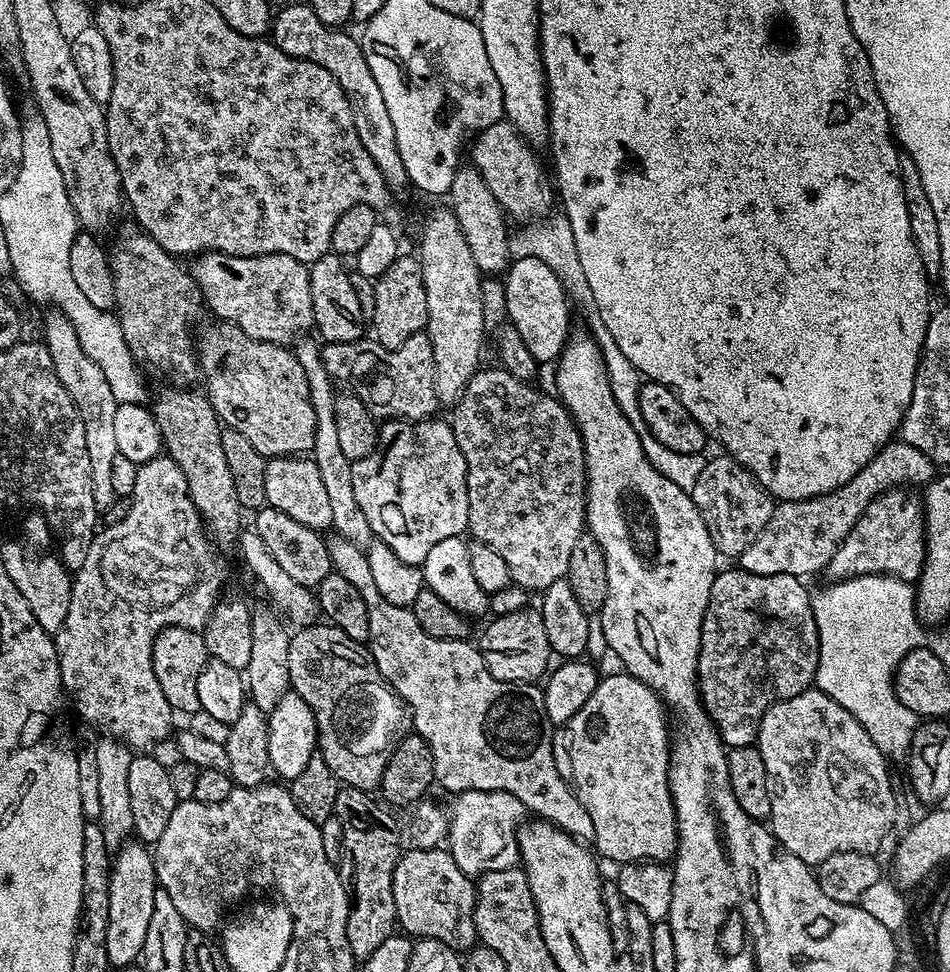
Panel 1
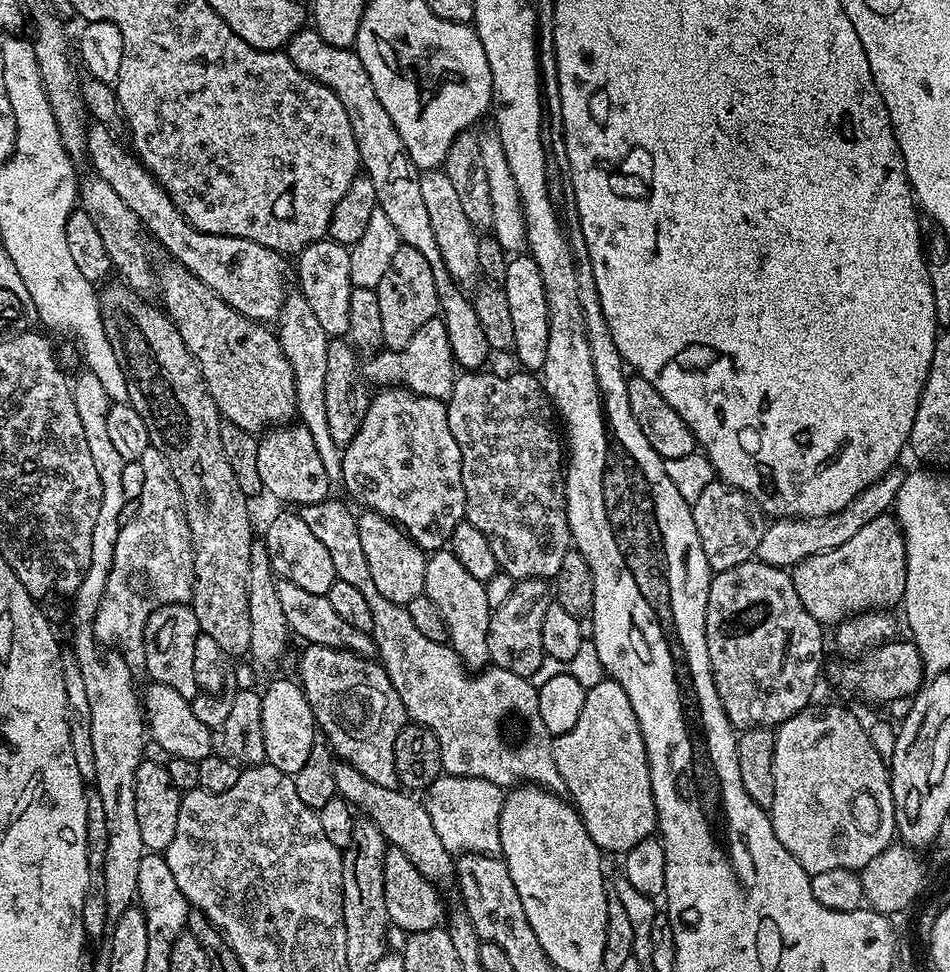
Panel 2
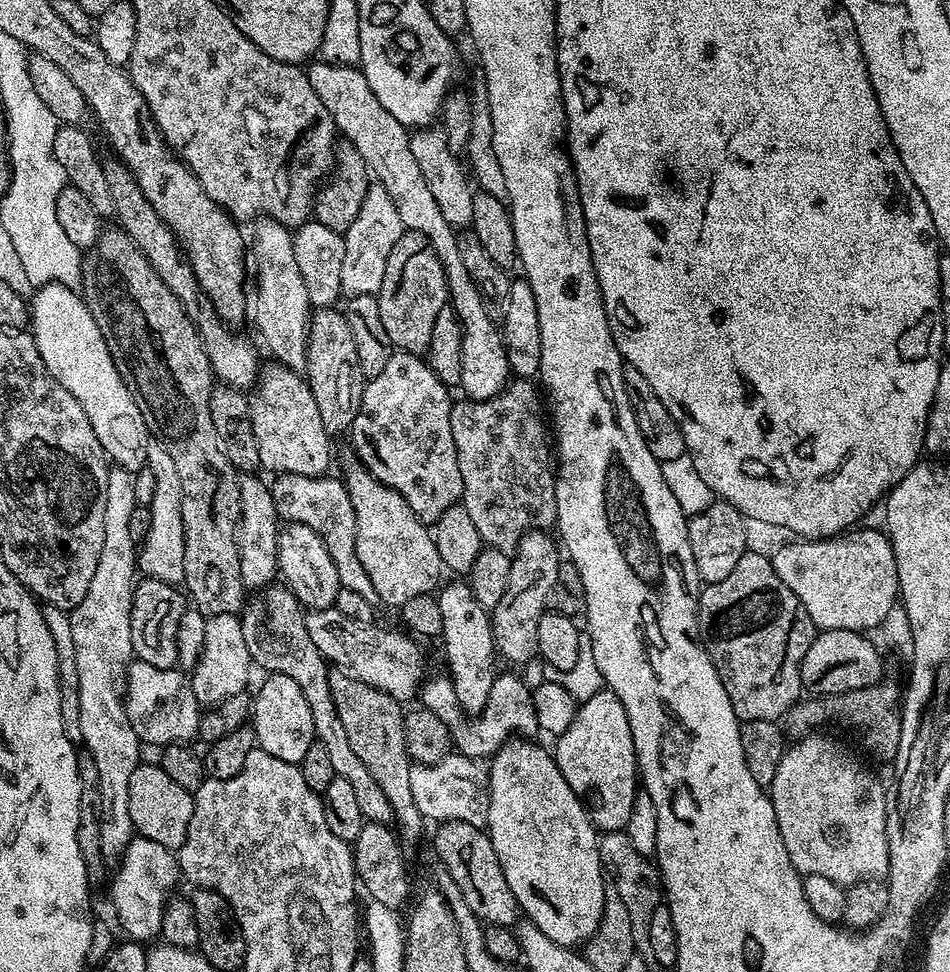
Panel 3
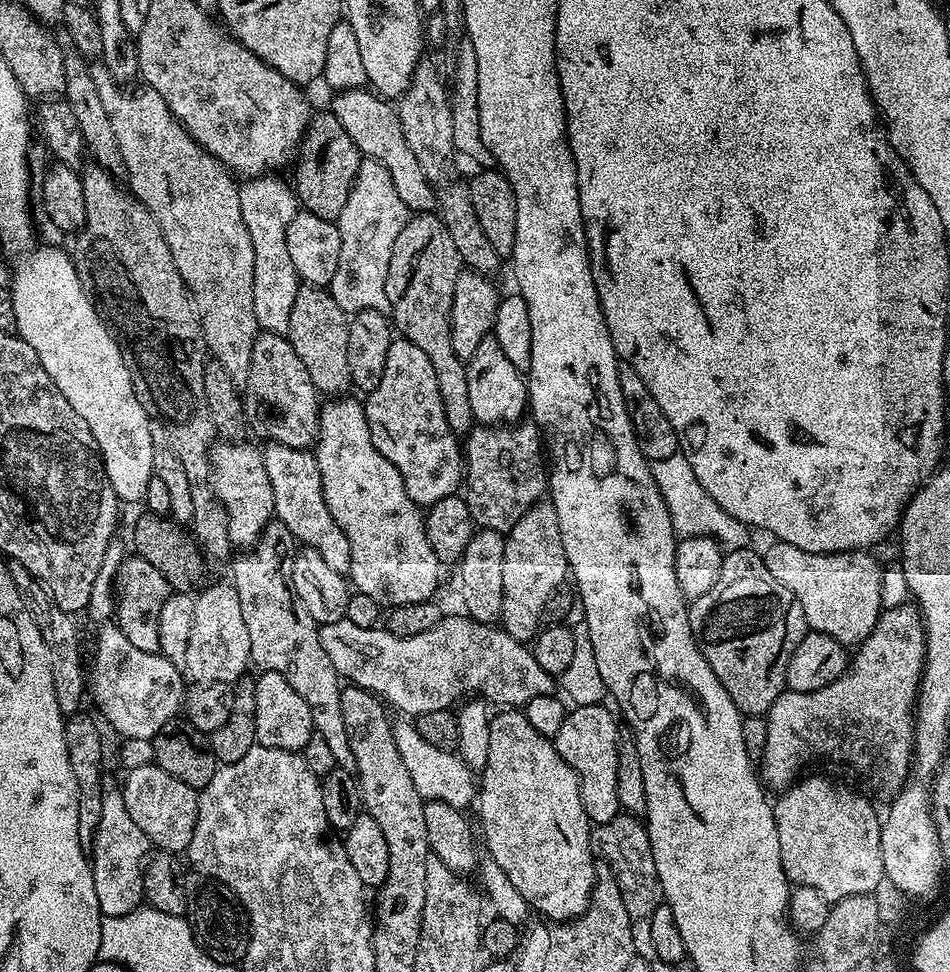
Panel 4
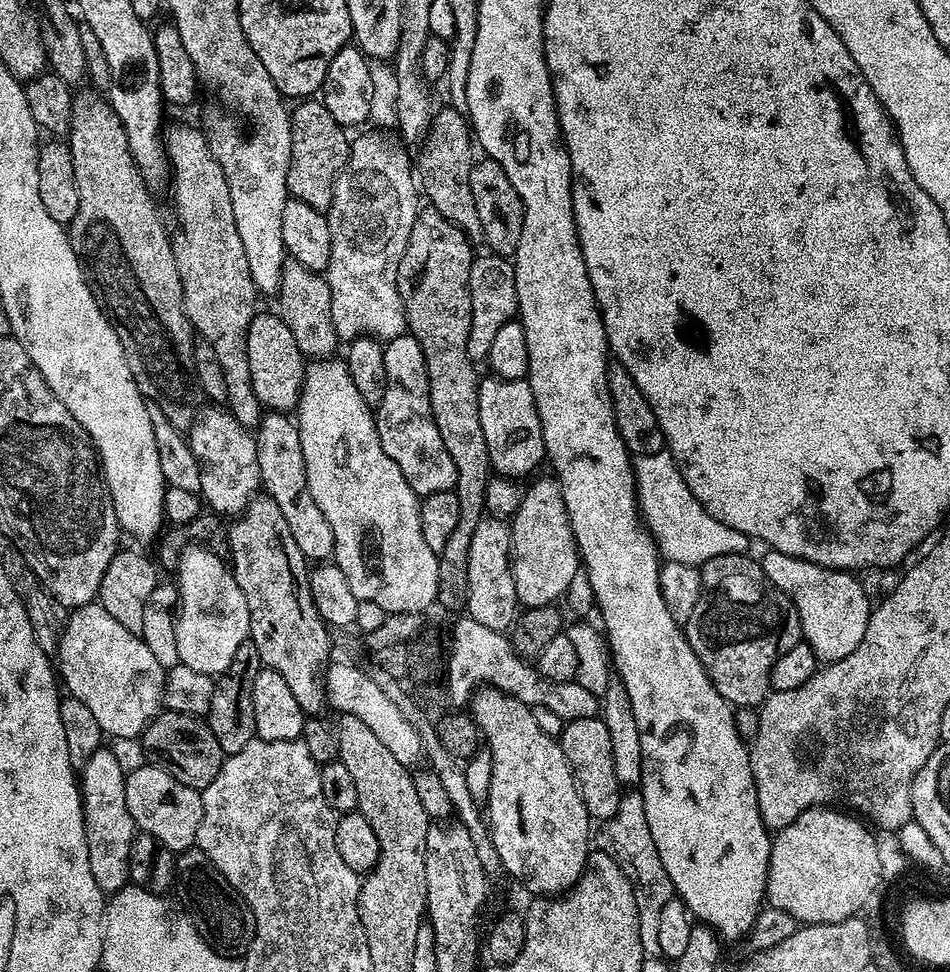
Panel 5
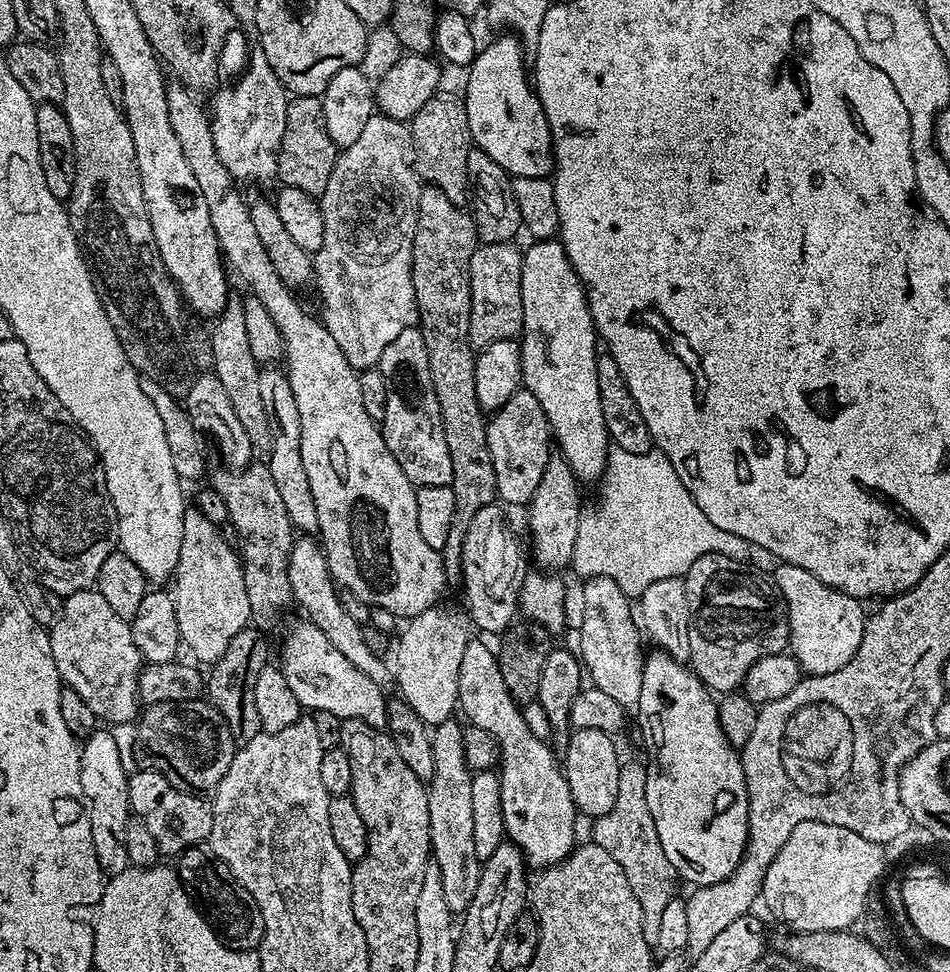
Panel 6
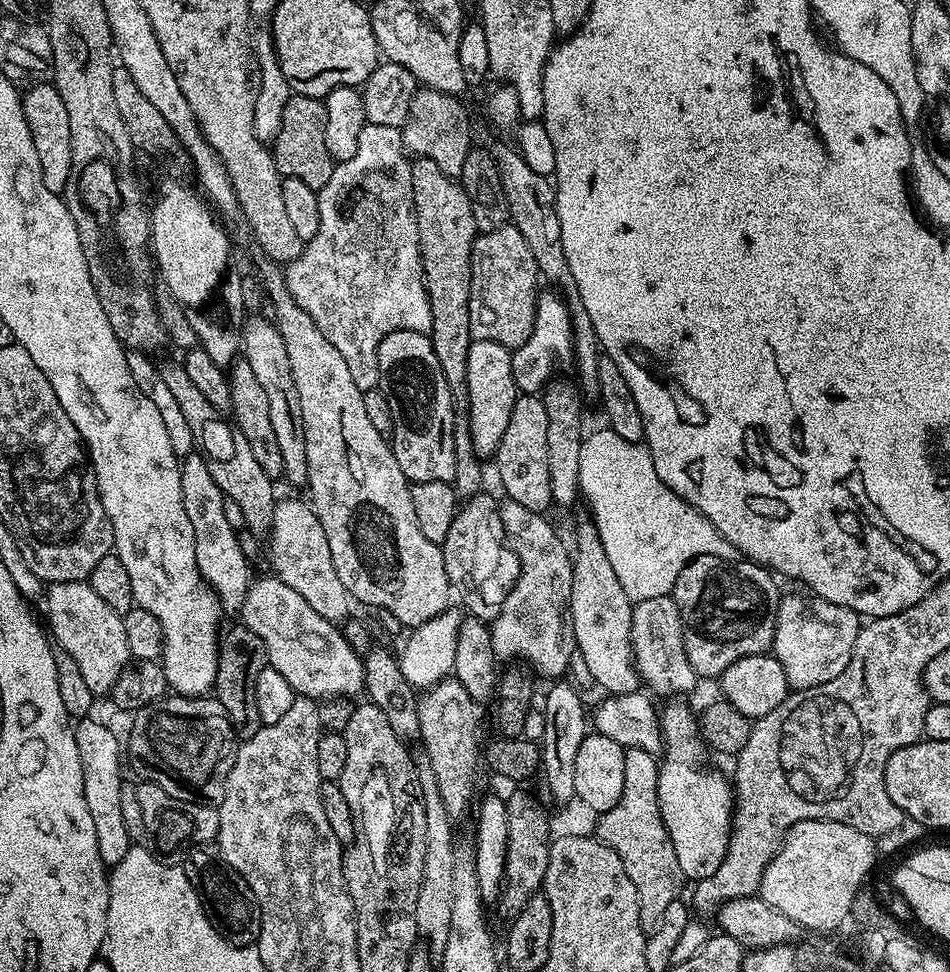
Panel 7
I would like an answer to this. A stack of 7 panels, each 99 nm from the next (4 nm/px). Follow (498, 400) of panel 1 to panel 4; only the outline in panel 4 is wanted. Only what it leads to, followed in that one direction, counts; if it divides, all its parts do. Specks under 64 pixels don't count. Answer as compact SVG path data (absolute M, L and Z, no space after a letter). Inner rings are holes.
M532 422L476 426L467 433L462 448L462 495L480 528L507 534L530 506L545 499L550 476L546 471L545 453L544 456L540 453L540 440L542 433Z

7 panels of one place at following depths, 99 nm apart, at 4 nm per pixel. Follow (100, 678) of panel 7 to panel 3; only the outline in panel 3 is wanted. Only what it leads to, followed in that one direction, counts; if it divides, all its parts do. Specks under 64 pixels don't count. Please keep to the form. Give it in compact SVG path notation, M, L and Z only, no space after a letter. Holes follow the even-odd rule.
M133 659L128 666L124 705L130 726L141 741L167 746L197 739L202 705L194 698L191 679L179 667L158 670L150 662Z

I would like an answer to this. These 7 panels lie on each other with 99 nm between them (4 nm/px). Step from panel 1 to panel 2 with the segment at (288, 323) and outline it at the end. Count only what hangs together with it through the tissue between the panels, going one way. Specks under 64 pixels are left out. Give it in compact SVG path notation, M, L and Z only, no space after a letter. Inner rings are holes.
M89 123L86 160L92 163L91 171L100 176L102 182L107 182L118 193L118 198L122 198L122 202L134 210L134 214L138 214L144 223L145 233L154 240L156 238L171 259L186 266L192 274L206 282L210 290L214 290L244 316L261 322L275 321L282 310L284 299L290 295L290 268L284 265L285 257L272 248L250 242L250 238L198 231L181 214L171 196L153 179L152 173L127 147L124 149L116 141L112 132L115 131L109 125Z

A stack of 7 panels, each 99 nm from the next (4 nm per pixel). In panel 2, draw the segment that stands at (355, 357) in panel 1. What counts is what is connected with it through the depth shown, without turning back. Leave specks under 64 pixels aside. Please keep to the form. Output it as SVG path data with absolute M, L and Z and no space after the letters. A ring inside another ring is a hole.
M436 315L425 322L410 342L399 350L376 350L372 356L363 361L362 376L369 385L396 386L403 385L419 396L430 396L435 400L448 401L452 387L458 375L458 365L454 354L450 350L450 334L446 334L444 317Z

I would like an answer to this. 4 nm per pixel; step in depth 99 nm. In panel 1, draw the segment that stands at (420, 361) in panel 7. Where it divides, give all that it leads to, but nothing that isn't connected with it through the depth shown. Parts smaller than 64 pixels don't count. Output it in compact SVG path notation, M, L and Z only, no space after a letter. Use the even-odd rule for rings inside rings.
M447 419L385 420L376 433L376 448L366 458L352 461L350 478L354 485L354 498L370 522L373 537L380 540L402 562L423 565L426 554L437 542L446 542L468 532L468 491L466 490L466 458L458 450L454 430Z

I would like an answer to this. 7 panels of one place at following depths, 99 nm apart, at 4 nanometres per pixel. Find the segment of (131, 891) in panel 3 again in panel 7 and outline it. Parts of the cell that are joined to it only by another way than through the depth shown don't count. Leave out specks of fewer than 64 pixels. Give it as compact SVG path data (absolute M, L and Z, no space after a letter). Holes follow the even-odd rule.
M81 719L74 728L78 754L82 758L82 786L90 818L94 818L94 834L98 834L98 854L102 854L102 862L106 866L115 866L134 847L130 834L126 834L126 822L122 819L122 786L126 782L125 777L120 777L122 754L107 723L103 719L92 719Z

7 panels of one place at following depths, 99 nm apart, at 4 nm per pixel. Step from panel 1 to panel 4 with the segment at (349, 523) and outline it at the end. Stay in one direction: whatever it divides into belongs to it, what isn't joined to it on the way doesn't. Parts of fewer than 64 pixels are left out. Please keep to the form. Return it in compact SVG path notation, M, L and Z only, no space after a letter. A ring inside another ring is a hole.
M261 174L245 179L239 185L239 189L242 222L246 222L246 230L254 246L254 318L263 331L284 334L290 326L290 306L294 306L294 298L302 286L302 281L294 270L294 262L290 262L290 253L286 251L286 226L290 226L290 218L294 218L298 210L298 201L289 181L287 184L286 181L272 175L276 174Z

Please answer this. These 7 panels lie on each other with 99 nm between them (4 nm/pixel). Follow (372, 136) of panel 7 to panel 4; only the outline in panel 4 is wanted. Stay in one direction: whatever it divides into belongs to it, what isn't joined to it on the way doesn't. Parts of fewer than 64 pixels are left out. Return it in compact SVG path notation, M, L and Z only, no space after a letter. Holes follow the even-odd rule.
M361 159L350 198L346 198L342 214L334 221L342 238L342 254L338 254L338 270L334 270L330 291L342 311L349 314L362 310L389 311L386 274L390 270L390 253L409 215L410 209L404 205L402 198L398 198L398 189L386 166L376 160Z

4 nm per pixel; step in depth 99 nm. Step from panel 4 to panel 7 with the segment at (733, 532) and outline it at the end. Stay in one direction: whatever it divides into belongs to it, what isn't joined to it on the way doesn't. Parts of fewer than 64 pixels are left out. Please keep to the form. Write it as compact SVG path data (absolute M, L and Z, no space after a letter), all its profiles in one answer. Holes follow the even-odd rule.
M601 426L597 432L592 432L589 436L587 433L581 439L580 453L578 454L578 474L580 475L580 494L582 495L582 500L588 503L589 510L592 511L590 519L595 524L598 534L602 538L602 550L606 550L606 558L610 558L610 566L614 570L614 575L617 576L622 590L626 590L626 598L630 598L633 605L638 602L646 602L646 598L671 596L674 586L678 582L678 574L682 574L682 570L691 560L696 560L700 556L717 556L723 560L731 561L737 559L736 548L730 546L730 542L726 542L726 538L722 538L722 534L718 534L716 527L694 506L690 506L682 497L674 494L674 490L670 490L670 486L666 486L666 482L662 482L662 478L658 478L658 470L654 470L652 455L648 453L647 447L643 443L631 444L626 442L626 438L618 438L618 434L614 434L612 428Z

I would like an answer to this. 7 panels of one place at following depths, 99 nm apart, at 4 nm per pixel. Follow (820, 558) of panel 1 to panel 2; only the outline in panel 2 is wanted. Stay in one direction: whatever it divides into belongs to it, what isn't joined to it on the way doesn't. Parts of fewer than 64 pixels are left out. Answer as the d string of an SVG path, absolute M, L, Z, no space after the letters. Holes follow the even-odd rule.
M903 471L888 472L882 478L878 478L878 482L866 486L866 490L862 490L862 494L858 494L854 498L854 502L850 502L842 511L829 516L773 519L765 527L756 556L770 566L788 570L814 554L822 554L834 550L834 546L842 546L842 542L854 538L854 534L858 534L858 530L862 530L862 526L874 522L874 518L885 515L895 505L896 495L904 478Z

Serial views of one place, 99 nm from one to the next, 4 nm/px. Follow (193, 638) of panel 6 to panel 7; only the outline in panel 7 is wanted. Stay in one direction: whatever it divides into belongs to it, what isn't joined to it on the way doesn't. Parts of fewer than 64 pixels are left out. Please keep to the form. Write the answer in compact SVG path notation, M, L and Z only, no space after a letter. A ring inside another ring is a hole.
M189 454L183 457L180 465L180 481L182 482L182 502L186 506L186 514L190 517L190 526L194 526L194 558L198 562L198 570L204 583L215 593L225 613L235 613L242 606L248 593L250 575L248 576L248 560L244 557L244 548L240 545L241 537L226 522L226 513L222 511L222 502L226 499L224 491L214 482L209 461L203 455Z

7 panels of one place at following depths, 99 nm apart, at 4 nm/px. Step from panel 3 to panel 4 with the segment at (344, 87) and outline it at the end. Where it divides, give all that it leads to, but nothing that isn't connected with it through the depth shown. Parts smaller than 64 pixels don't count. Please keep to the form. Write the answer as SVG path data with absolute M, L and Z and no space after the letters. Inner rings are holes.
M367 87L345 88L333 96L336 97L330 104L330 110L338 118L338 122L342 122L346 134L350 134L354 146L358 146L361 157L376 160L386 166L386 171L390 173L390 178L398 189L398 198L402 198L404 205L413 213L433 211L438 204L437 193L426 178L418 158L414 158L414 153L410 151L406 138L402 138L399 111L393 105L391 108L387 99L381 98ZM489 334L478 342L474 354L466 362L466 387L470 389L470 410L473 421L484 426L511 426L525 419L528 407L528 381L525 373L519 372L510 361L506 359L506 354L502 351L502 346L498 346L496 337Z

